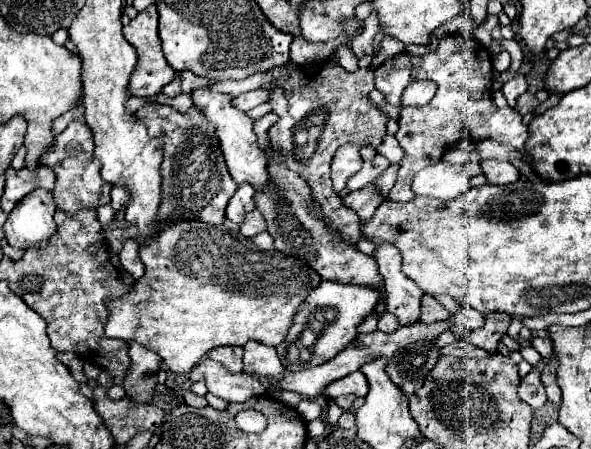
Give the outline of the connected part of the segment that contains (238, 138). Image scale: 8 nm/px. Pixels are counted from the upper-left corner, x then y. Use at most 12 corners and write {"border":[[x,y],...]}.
{"border":[[196,89],[192,101],[216,125],[236,185],[262,191],[268,157],[252,119],[228,95]]}

